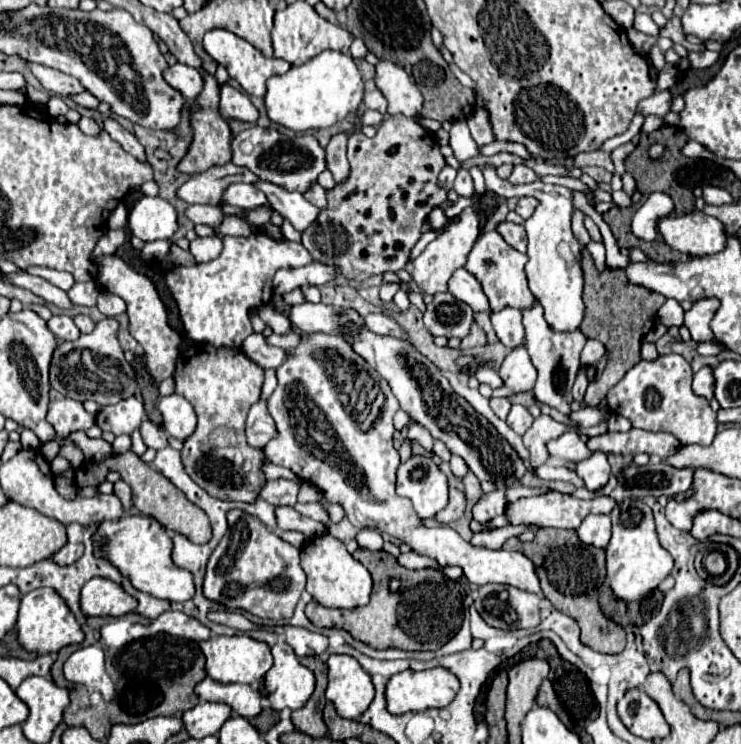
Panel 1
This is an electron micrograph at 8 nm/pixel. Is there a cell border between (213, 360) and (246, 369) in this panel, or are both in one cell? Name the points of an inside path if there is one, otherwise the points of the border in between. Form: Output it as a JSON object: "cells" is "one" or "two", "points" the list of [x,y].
{"cells":"one","points":[[229,370]]}

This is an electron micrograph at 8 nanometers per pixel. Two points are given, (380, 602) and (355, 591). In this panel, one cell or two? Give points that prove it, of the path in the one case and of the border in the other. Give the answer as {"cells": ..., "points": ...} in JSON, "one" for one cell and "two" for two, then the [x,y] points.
{"cells":"two","points":[[311,599],[331,609],[350,609],[368,604],[371,598],[371,591],[373,591],[372,575],[353,554]]}

